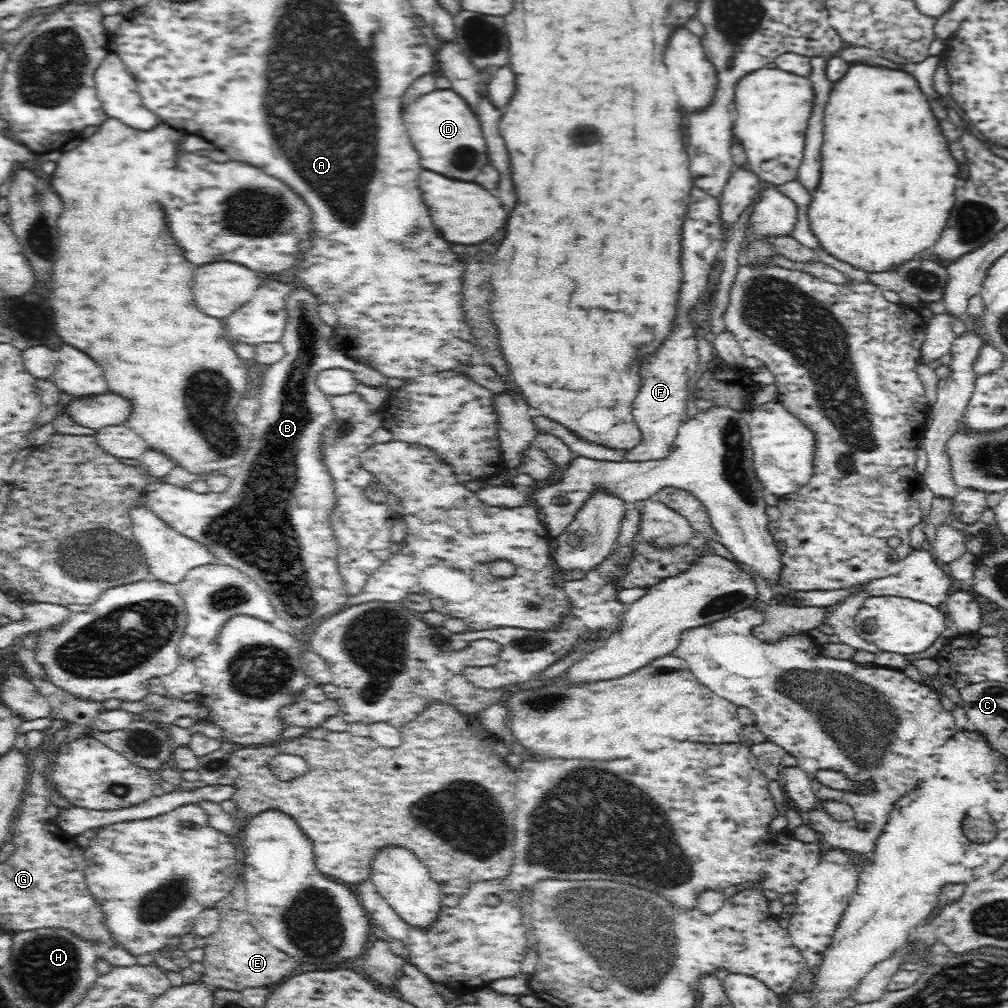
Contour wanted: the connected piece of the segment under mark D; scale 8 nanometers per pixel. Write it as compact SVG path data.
M432 90L414 100L402 112L406 132L420 156L422 168L452 176L456 180L472 180L482 164L486 164L486 146L478 120L470 114L464 100L452 90Z

